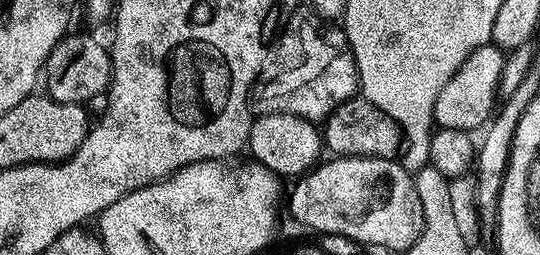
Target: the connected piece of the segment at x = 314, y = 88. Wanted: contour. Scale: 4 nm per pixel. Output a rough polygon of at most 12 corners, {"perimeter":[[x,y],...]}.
{"perimeter":[[323,26],[307,56],[315,80],[291,96],[260,95],[258,115],[284,112],[323,122],[356,95],[359,71],[347,33]]}

